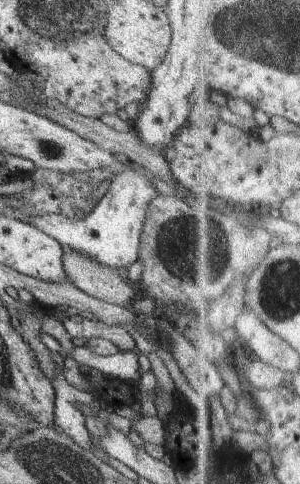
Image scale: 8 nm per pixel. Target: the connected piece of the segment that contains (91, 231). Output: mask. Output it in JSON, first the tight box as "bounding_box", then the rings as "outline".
{"bounding_box":[29,168,159,270],"outline":[[[127,168],[113,177],[109,189],[87,218],[79,220],[58,214],[31,214],[29,224],[55,238],[64,250],[77,250],[77,254],[95,258],[105,266],[127,270],[138,258],[147,207],[157,196],[159,192],[151,184],[147,172],[142,174],[140,168]]]}

